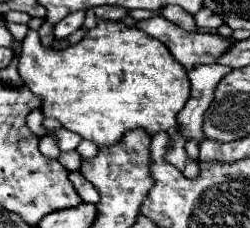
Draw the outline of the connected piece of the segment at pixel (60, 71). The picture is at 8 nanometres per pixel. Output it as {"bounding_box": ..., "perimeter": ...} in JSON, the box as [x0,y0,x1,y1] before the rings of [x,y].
{"bounding_box":[18,21,190,147],"perimeter":[[[98,21],[94,29],[86,29],[86,35],[80,43],[60,51],[46,49],[40,43],[38,33],[28,31],[26,39],[22,41],[18,73],[24,85],[30,87],[30,91],[42,99],[44,117],[58,119],[64,129],[74,131],[82,139],[94,141],[100,147],[114,145],[120,135],[134,129],[146,129],[150,135],[156,135],[160,131],[174,131],[176,115],[190,97],[188,75],[184,67],[178,65],[178,61],[170,55],[166,45],[136,27],[126,27],[120,21]]]}

